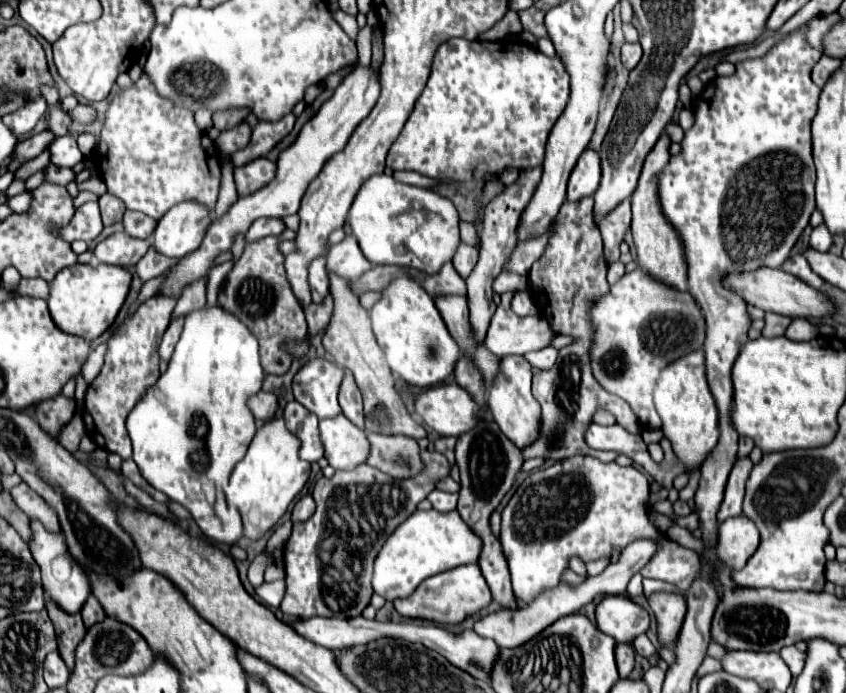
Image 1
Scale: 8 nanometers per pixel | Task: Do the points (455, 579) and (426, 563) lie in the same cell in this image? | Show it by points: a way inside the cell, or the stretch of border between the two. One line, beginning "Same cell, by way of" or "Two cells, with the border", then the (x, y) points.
Two cells, with the border (390, 604), (395, 599), (411, 595), (425, 579), (433, 575), (455, 569), (455, 567), (460, 567), (461, 565), (478, 564)

